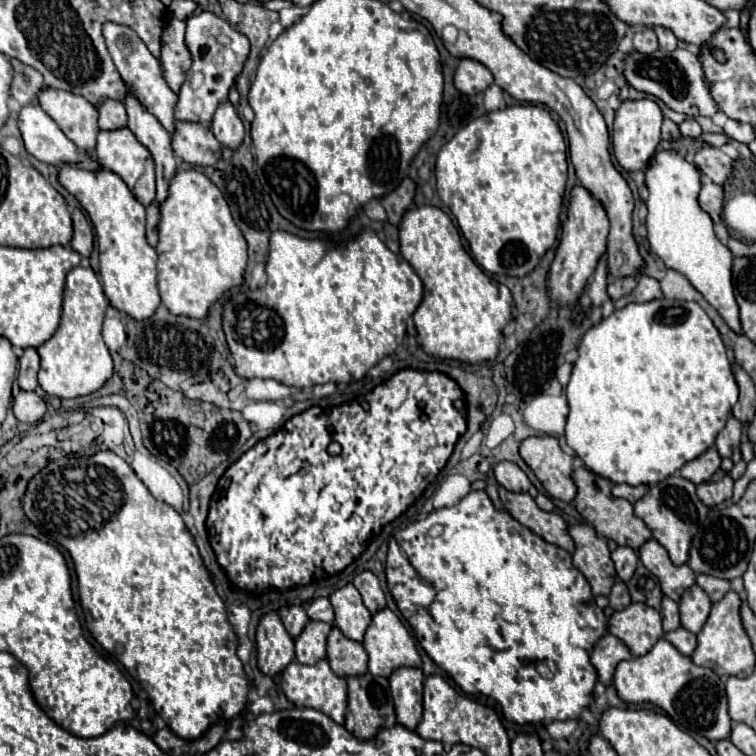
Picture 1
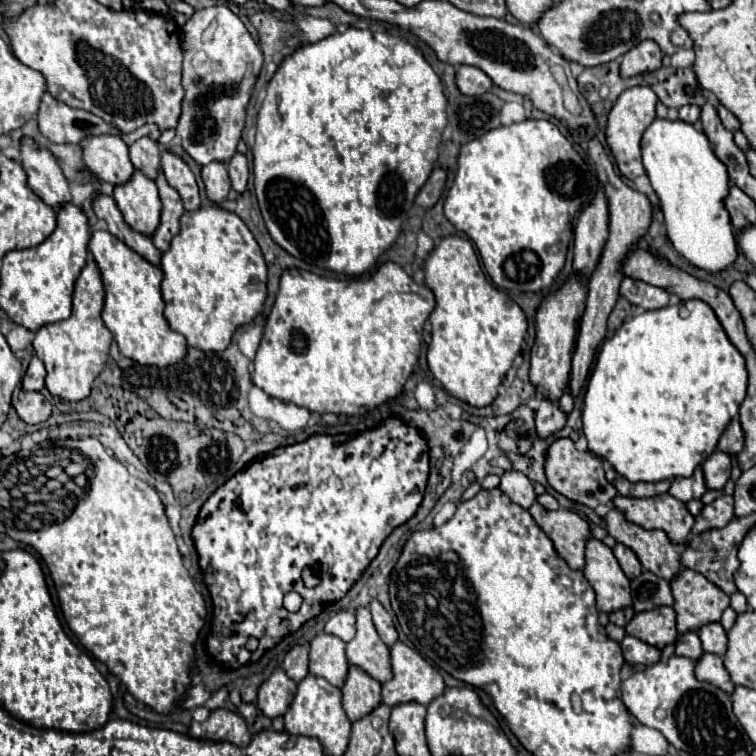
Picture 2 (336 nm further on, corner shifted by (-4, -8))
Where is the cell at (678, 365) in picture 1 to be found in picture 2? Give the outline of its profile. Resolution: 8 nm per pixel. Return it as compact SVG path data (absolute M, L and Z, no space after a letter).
M689 299L689 301L683 301L683 303L667 305L663 309L643 311L641 315L635 315L635 317L627 319L615 331L615 335L611 339L607 339L607 343L601 345L601 351L597 355L597 363L595 363L595 369L589 377L587 393L585 393L585 399L583 399L583 415L581 415L583 433L589 441L589 451L593 455L597 455L599 459L609 461L613 465L613 469L631 483L663 481L663 479L673 479L673 477L691 477L695 467L699 467L717 449L719 437L721 437L723 429L727 427L727 423L731 421L731 415L737 411L739 403L743 403L745 393L747 393L747 367L745 367L743 355L735 349L735 345L725 335L725 331L721 327L721 323L717 321L713 309L701 299Z

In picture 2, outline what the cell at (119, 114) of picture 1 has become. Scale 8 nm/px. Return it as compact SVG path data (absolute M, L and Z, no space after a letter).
M141 137L135 143L131 143L129 145L129 159L135 165L135 169L143 171L149 179L157 177L161 151L159 151L159 145L153 139Z

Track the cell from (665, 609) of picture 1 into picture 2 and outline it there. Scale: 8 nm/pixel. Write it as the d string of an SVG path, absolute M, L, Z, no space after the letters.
M687 631L687 635L679 635L675 641L675 655L683 655L689 657L693 661L697 661L701 657L703 649L701 649L701 641L699 635L695 631Z

